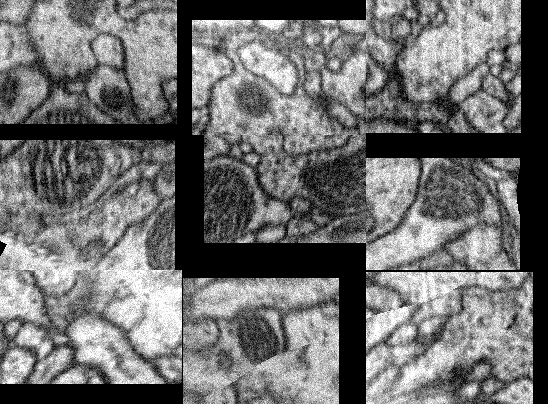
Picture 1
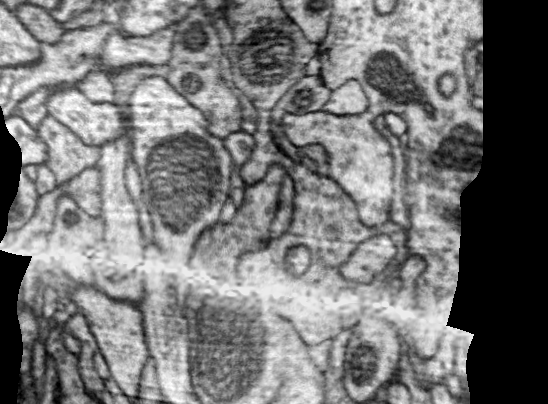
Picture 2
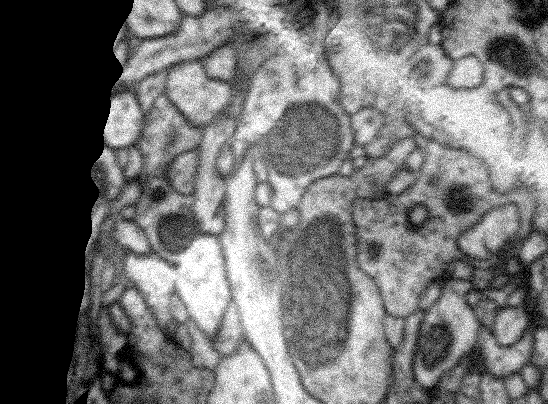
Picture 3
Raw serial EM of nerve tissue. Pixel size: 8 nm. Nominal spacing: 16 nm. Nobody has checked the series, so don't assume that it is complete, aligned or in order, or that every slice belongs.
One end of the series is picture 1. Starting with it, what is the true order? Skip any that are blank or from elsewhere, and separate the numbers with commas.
1, 3, 2

